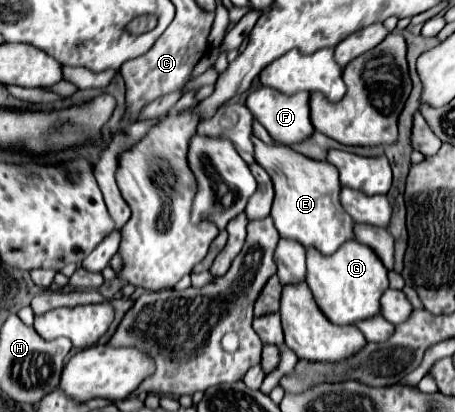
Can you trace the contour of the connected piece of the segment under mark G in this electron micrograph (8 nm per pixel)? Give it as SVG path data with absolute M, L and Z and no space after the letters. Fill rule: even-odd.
M353 241L329 257L319 255L319 251L307 251L307 285L331 323L355 325L381 315L381 297L389 289L389 279L379 257L367 245Z

